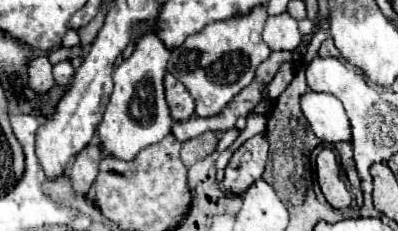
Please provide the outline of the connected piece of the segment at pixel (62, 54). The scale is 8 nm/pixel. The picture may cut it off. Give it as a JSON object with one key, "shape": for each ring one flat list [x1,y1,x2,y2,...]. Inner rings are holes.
{"shape":[[61,47,61,49,57,49,57,51,53,51,53,53,49,55,49,61,51,61,51,65,55,65,55,63,61,63,61,61,71,59,71,57,75,57,75,55,81,55,81,53,83,53,81,47,73,47,73,49]]}

